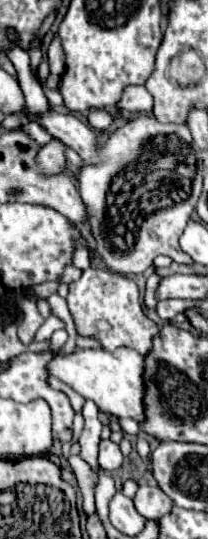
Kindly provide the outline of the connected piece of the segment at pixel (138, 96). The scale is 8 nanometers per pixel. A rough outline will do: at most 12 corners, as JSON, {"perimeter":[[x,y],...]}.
{"perimeter":[[129,85],[117,101],[117,109],[149,113],[153,97],[143,85]]}

